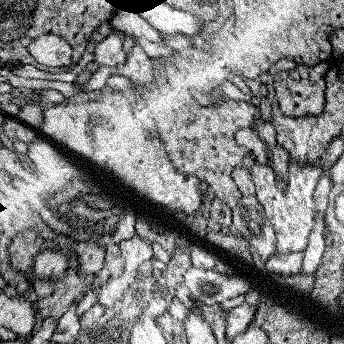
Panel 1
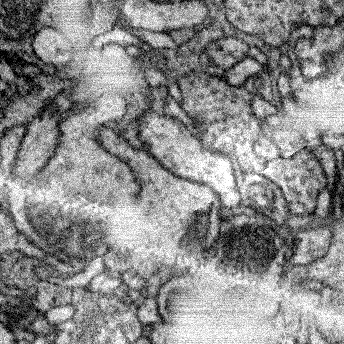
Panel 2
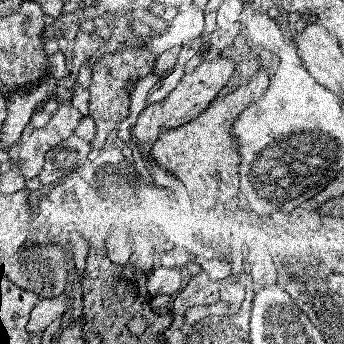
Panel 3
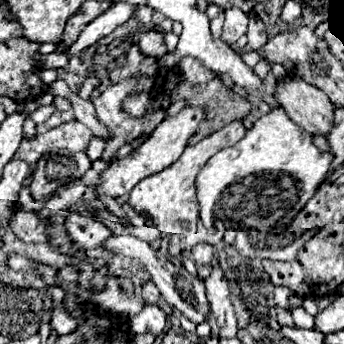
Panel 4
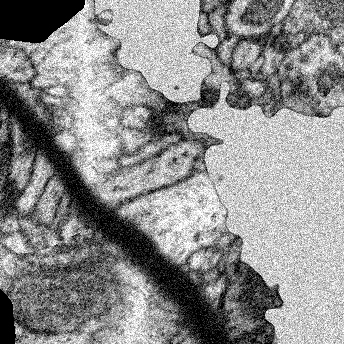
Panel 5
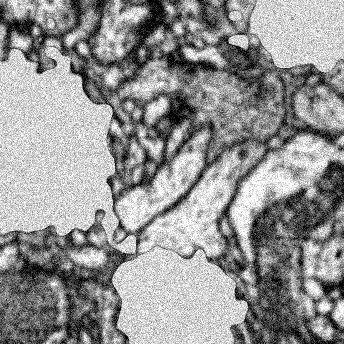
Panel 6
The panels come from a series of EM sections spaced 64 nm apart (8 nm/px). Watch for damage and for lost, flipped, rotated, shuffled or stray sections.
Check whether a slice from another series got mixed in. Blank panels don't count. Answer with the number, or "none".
none

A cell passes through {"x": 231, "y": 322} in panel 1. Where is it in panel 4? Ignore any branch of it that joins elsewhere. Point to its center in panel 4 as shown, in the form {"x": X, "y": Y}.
{"x": 150, "y": 292}

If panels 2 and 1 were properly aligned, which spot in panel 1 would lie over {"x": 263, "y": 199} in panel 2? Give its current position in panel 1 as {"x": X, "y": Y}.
{"x": 256, "y": 229}

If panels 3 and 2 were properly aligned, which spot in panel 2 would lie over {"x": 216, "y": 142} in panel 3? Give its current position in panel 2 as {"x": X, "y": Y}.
{"x": 162, "y": 207}

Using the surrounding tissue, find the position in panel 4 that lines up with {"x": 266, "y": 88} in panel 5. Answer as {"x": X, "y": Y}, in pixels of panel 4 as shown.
{"x": 254, "y": 62}

